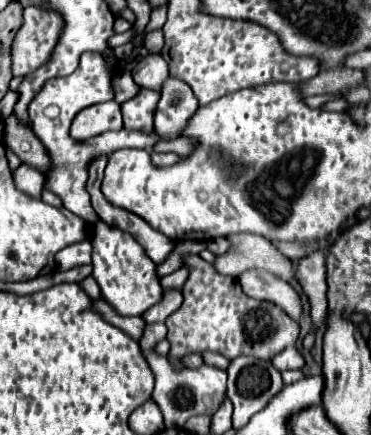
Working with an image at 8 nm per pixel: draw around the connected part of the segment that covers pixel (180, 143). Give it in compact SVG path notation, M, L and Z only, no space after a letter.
M182 136L182 138L176 138L176 140L172 140L172 142L158 142L156 146L154 146L154 150L156 152L176 152L176 154L180 154L180 156L188 156L192 150L194 150L194 140L192 138L186 138L186 136Z

